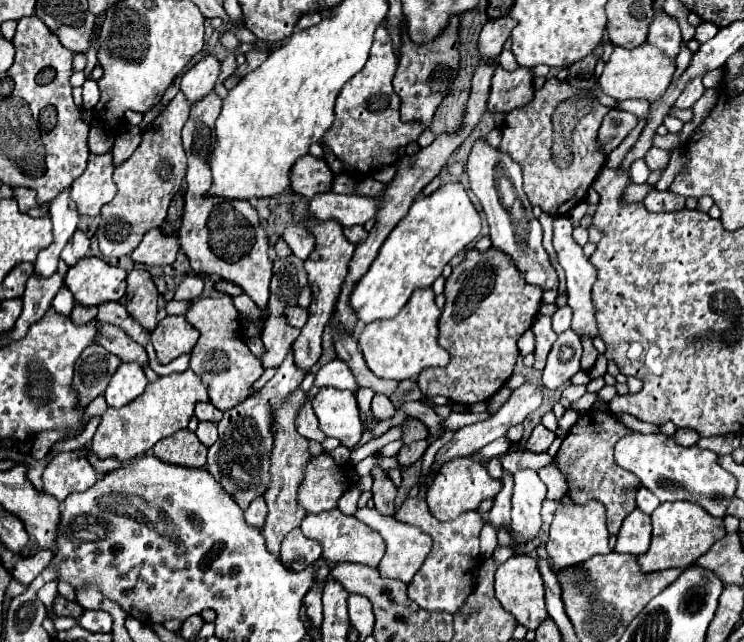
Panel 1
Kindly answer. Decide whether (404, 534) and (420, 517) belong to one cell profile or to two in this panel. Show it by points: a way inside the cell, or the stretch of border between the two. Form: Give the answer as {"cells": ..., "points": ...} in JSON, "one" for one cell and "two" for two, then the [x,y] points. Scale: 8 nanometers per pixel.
{"cells":"two","points":[[396,518],[400,522],[420,528],[420,530],[429,534],[433,540],[426,561],[422,564],[420,570],[416,572],[410,585],[408,585]]}

